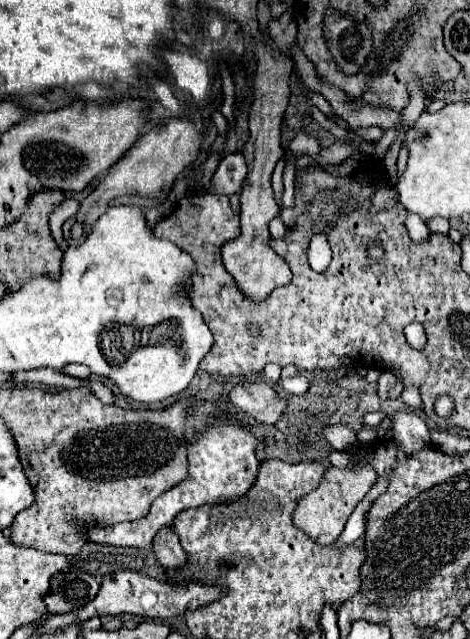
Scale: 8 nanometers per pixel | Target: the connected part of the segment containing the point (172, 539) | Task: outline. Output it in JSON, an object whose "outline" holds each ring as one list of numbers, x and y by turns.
{"outline":[[165,526,153,538,153,552,165,570,179,570,187,564,187,554,179,544,179,536,171,526]]}

